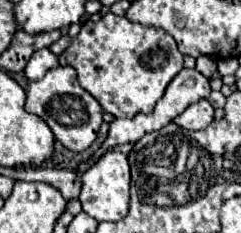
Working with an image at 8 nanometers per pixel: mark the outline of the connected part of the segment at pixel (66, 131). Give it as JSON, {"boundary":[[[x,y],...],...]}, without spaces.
{"boundary":[[[55,67],[47,71],[43,79],[31,81],[27,87],[25,109],[33,115],[39,115],[55,133],[55,139],[71,151],[85,151],[95,141],[99,125],[103,123],[101,105],[85,89],[79,87],[73,67]]]}

